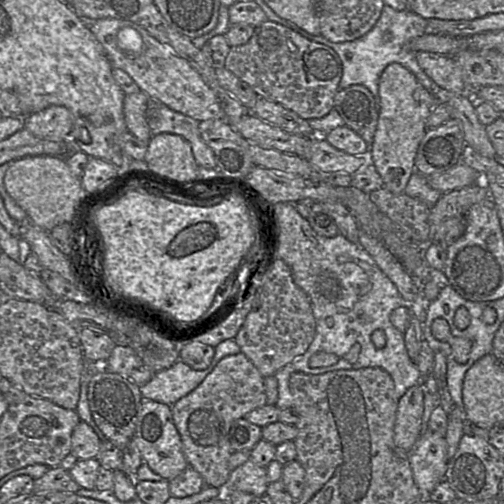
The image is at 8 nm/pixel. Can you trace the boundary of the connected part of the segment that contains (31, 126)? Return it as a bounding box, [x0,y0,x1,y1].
[24,105,73,141]

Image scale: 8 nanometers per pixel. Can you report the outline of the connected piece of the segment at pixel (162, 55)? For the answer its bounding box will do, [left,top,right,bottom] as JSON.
[82,18,225,122]

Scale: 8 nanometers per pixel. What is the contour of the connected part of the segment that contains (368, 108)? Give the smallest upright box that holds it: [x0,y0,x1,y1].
[333,85,379,152]

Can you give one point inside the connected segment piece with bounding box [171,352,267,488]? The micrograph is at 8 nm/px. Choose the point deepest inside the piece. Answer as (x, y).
(234, 387)

